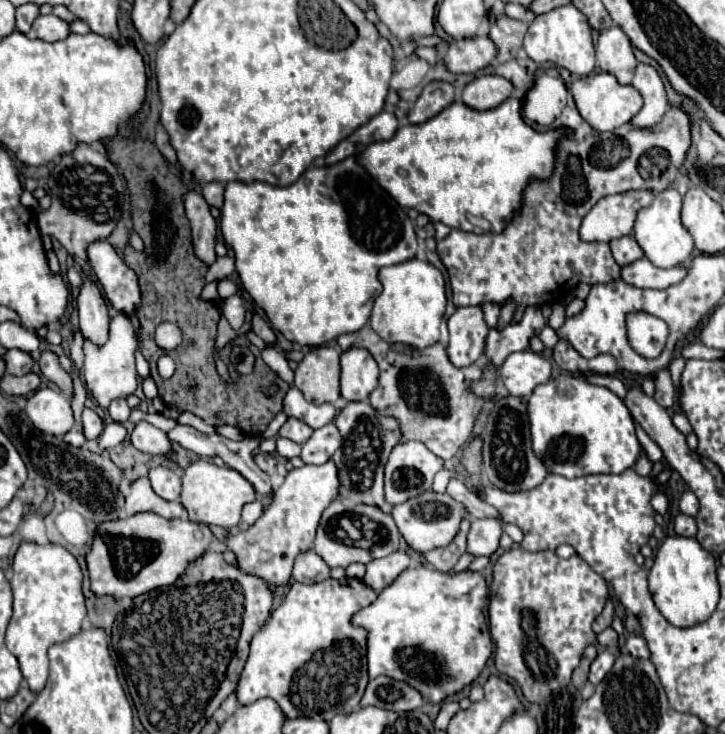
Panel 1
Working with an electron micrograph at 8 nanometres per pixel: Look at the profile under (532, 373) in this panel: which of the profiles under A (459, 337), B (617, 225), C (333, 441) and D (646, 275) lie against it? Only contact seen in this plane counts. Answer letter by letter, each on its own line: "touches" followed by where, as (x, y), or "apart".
A: apart
B: apart
C: apart
D: apart

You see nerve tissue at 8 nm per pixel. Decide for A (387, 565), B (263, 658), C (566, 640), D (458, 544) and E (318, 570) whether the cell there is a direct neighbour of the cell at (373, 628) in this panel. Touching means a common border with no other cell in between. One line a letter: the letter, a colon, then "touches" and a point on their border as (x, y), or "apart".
A: touches (394, 579)
B: touches (365, 631)
C: touches (488, 621)
D: touches (438, 570)
E: apart

